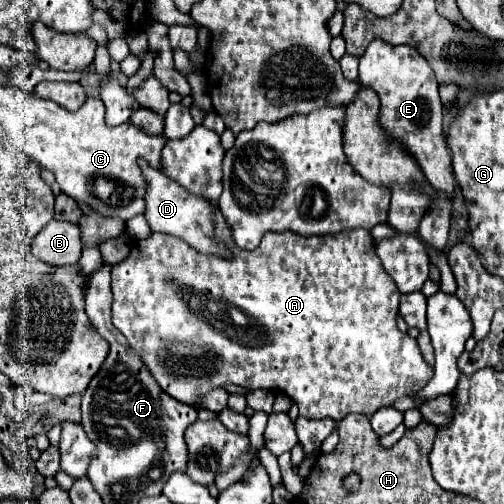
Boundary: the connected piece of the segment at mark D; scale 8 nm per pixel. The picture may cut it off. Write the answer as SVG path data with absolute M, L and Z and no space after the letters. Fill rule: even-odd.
M139 160L137 164L139 164L145 184L147 184L147 188L145 188L145 220L149 222L151 230L181 238L187 244L191 244L197 252L219 252L221 256L227 256L227 250L223 250L221 246L215 246L215 242L213 242L213 222L209 220L211 202L191 196L183 186L179 186L171 178L163 176L161 170L151 168L145 160Z

